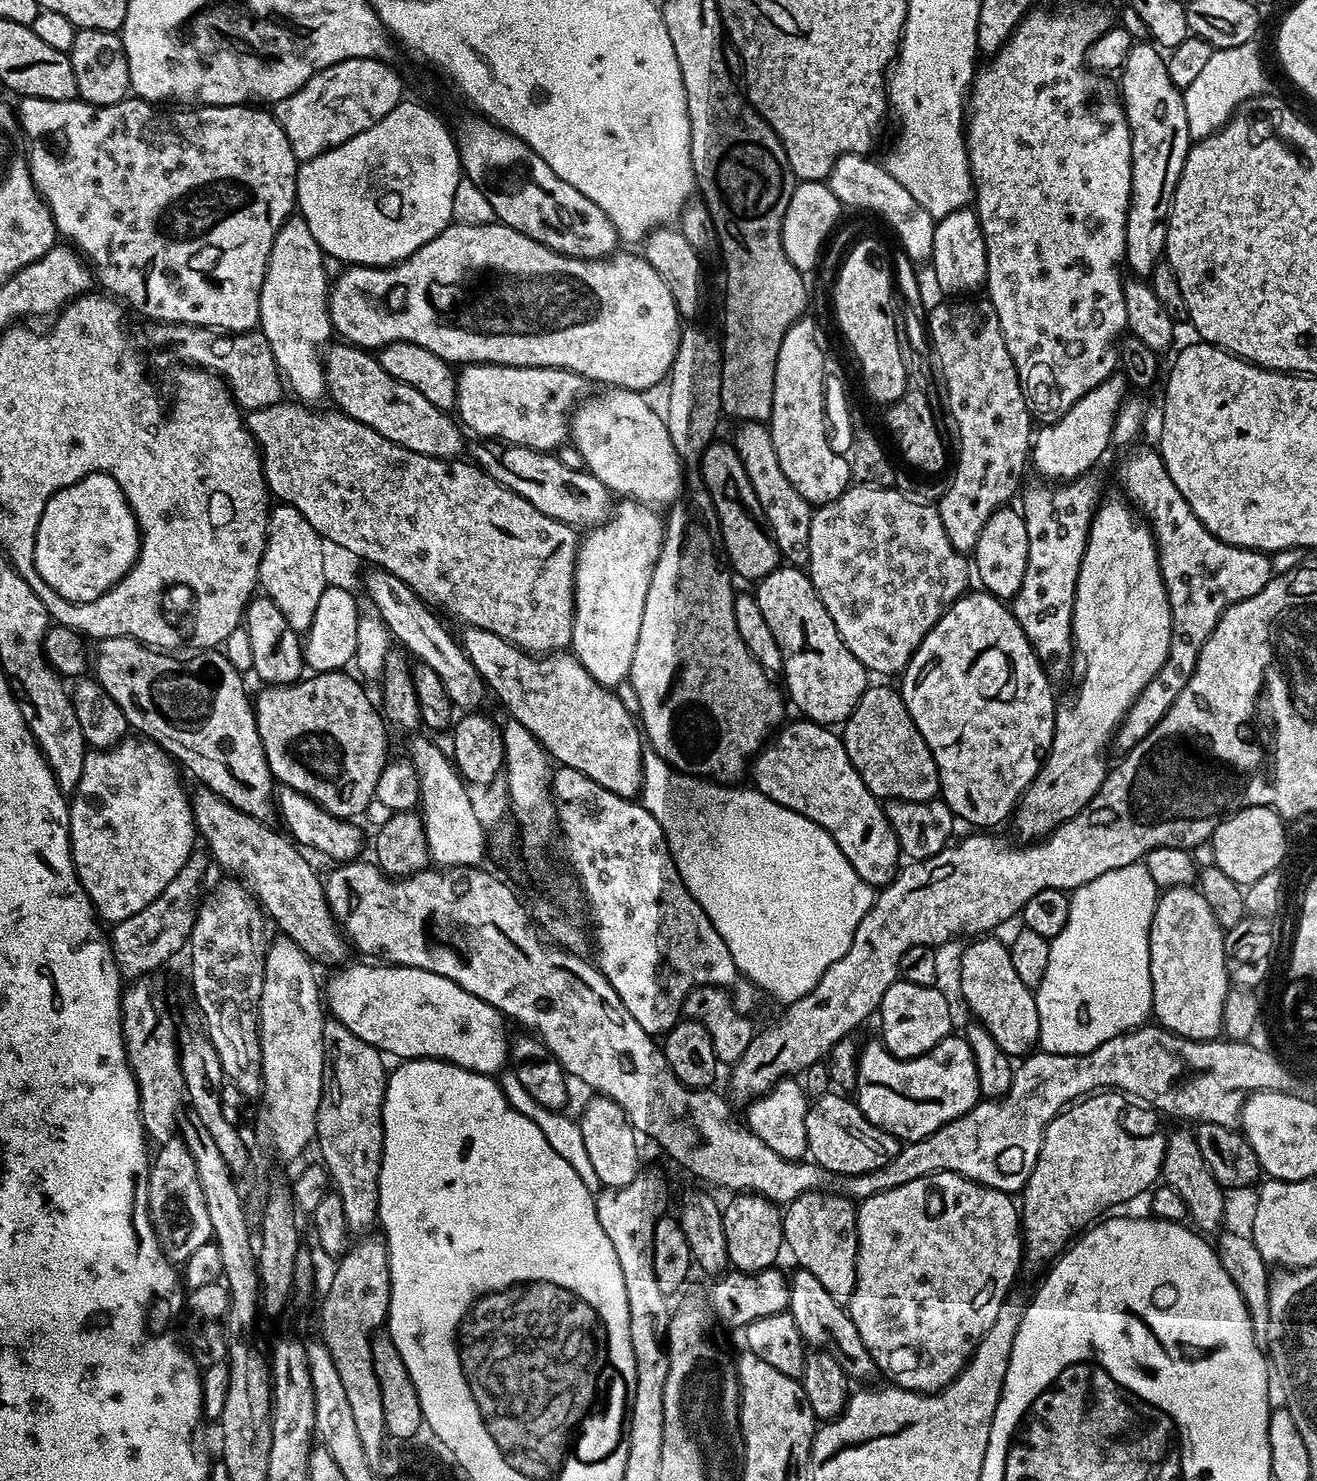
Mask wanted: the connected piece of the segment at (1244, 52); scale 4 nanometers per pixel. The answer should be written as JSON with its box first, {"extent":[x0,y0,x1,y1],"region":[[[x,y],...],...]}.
{"extent":[1183,40,1267,140],"region":[[[1251,40],[1241,44],[1241,46],[1215,49],[1209,61],[1206,62],[1205,68],[1194,78],[1194,81],[1190,82],[1190,86],[1183,89],[1183,105],[1186,106],[1187,128],[1194,140],[1212,136],[1233,117],[1235,108],[1237,111],[1237,108],[1243,105],[1247,99],[1257,96],[1267,89],[1264,64],[1258,45],[1259,43],[1256,40]]]}

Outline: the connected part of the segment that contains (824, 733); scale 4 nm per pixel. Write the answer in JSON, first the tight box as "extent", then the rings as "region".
{"extent":[750,718,902,889],"region":[[[796,718],[793,724],[787,724],[785,723],[775,733],[771,743],[760,749],[751,765],[750,776],[756,779],[754,781],[756,791],[810,818],[810,822],[822,825],[830,834],[830,838],[834,838],[838,850],[846,854],[850,866],[854,866],[856,873],[872,885],[873,889],[883,888],[896,877],[902,864],[900,843],[896,841],[896,835],[888,821],[887,811],[876,795],[868,789],[866,782],[862,782],[858,770],[854,770],[844,749],[843,739],[837,733],[835,736],[832,733],[835,731],[831,727],[803,718]]]}

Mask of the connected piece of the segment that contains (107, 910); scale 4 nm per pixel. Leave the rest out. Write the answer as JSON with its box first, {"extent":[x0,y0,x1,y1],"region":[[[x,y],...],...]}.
{"extent":[68,739,198,925],"region":[[[132,739],[85,755],[82,778],[68,809],[76,877],[92,899],[95,915],[109,925],[146,910],[186,866],[196,840],[198,844],[190,792],[180,781],[181,769],[155,740]]]}

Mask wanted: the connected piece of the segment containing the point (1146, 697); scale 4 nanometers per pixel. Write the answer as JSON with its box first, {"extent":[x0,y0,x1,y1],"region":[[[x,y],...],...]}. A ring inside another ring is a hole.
{"extent":[1115,448,1273,750],"region":[[[1140,448],[1137,452],[1130,453],[1120,464],[1120,484],[1124,487],[1125,494],[1123,495],[1127,503],[1142,513],[1143,519],[1152,529],[1153,536],[1156,537],[1156,553],[1160,555],[1160,569],[1172,610],[1172,645],[1168,651],[1168,660],[1162,666],[1162,670],[1158,670],[1158,674],[1144,687],[1142,694],[1132,704],[1128,717],[1116,729],[1115,747],[1127,750],[1135,746],[1142,738],[1146,738],[1146,734],[1150,734],[1152,727],[1168,713],[1170,706],[1178,698],[1178,694],[1187,686],[1192,672],[1196,669],[1196,659],[1202,646],[1216,629],[1216,624],[1224,611],[1232,604],[1242,602],[1261,592],[1272,579],[1273,573],[1270,559],[1265,553],[1256,552],[1253,548],[1239,548],[1222,542],[1217,536],[1210,534],[1206,526],[1202,526],[1194,510],[1190,510],[1186,498],[1182,498],[1178,486],[1174,486],[1159,451],[1152,449],[1151,452],[1148,448]]]}

